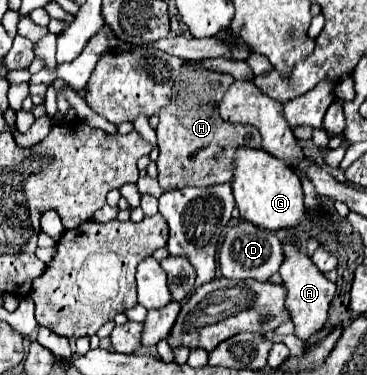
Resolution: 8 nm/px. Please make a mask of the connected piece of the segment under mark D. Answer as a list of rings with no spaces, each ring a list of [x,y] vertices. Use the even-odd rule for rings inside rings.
[[[240,222],[232,228],[226,230],[222,248],[218,252],[218,264],[220,264],[220,272],[224,278],[232,278],[232,280],[244,280],[244,278],[256,278],[260,282],[270,280],[272,274],[278,272],[280,264],[282,264],[282,244],[280,240],[254,224],[248,222]]]

